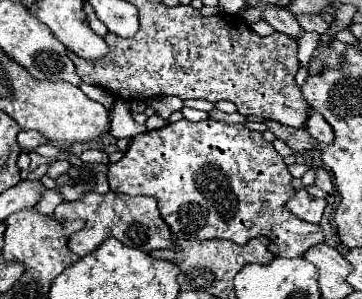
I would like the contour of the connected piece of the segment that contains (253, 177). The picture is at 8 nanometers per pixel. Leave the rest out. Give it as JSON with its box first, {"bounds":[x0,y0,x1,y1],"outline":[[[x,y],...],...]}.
{"bounds":[108,120,324,258],"outline":[[[180,120],[180,122],[172,122],[172,124],[166,124],[164,128],[160,130],[150,130],[150,132],[144,132],[144,134],[138,134],[136,138],[132,138],[130,142],[130,148],[124,152],[124,156],[116,162],[116,164],[110,164],[108,168],[108,184],[110,184],[110,190],[112,192],[118,192],[118,194],[128,194],[128,196],[154,196],[158,200],[158,210],[162,214],[162,218],[166,220],[166,224],[170,226],[172,234],[178,236],[178,238],[186,238],[186,240],[210,240],[210,238],[226,238],[226,240],[232,240],[236,244],[246,244],[248,240],[256,238],[256,236],[266,236],[270,238],[269,250],[274,256],[284,258],[296,258],[298,256],[304,256],[304,252],[320,242],[324,242],[324,234],[322,234],[322,228],[318,224],[308,224],[300,218],[296,218],[292,212],[284,210],[286,202],[294,196],[294,188],[290,184],[292,176],[284,164],[284,158],[274,150],[272,142],[266,142],[262,138],[260,132],[254,132],[254,130],[248,130],[244,124],[226,124],[226,122],[218,122],[218,120],[200,120],[200,122],[190,122],[190,120]]]}

